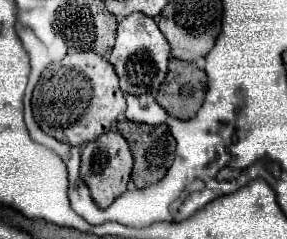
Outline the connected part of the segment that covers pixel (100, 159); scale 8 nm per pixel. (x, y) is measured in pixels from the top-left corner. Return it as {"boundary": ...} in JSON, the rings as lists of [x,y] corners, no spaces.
{"boundary":[[[108,131],[104,135],[100,135],[96,141],[90,141],[82,147],[82,167],[80,167],[80,175],[86,181],[92,199],[96,201],[98,207],[108,207],[114,203],[116,197],[120,197],[130,181],[130,173],[132,173],[132,165],[134,165],[134,157],[132,151],[126,143],[126,139],[118,133],[118,131]]]}

